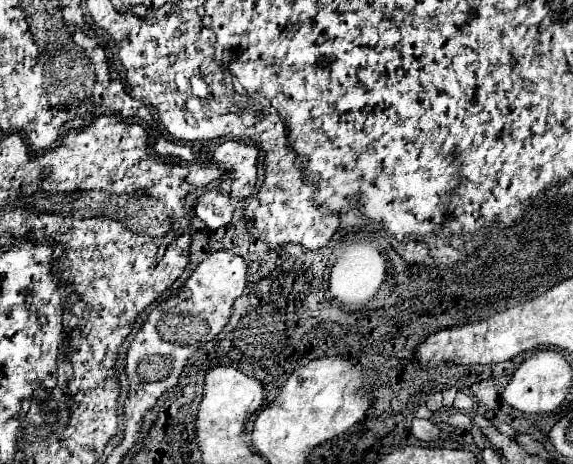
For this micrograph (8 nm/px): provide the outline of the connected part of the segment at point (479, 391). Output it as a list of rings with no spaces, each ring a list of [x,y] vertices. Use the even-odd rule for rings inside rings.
[[[487,379],[487,381],[481,381],[481,383],[475,383],[471,385],[471,393],[487,407],[487,409],[493,409],[497,403],[499,403],[499,395],[493,387],[493,379]]]

